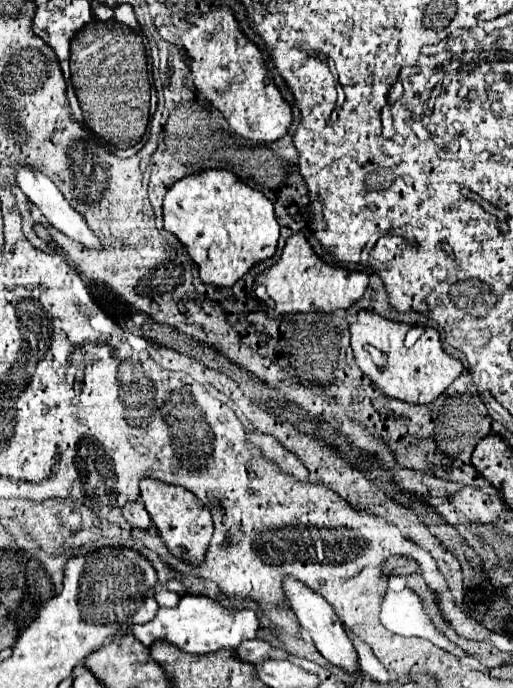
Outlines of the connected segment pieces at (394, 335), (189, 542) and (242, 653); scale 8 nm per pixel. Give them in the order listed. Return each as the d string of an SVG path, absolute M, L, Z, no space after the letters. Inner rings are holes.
M359 312L357 322L351 324L351 348L353 348L353 356L357 366L361 368L361 372L389 398L401 400L401 402L409 402L409 404L431 404L435 402L447 388L451 382L455 382L463 370L463 364L455 358L451 358L449 354L445 354L441 340L439 340L439 332L433 328L427 328L425 334L417 340L417 344L413 348L405 348L403 340L407 334L409 326L401 324L401 322L391 322L381 318L379 314L373 312ZM367 344L375 346L377 350L387 354L387 362L383 370L377 370L375 364L371 362L371 356L367 350L363 350Z
M141 480L141 500L167 550L189 566L201 566L213 536L213 520L209 508L205 508L205 504L201 504L201 500L197 500L197 496L189 490L157 480Z
M245 640L245 644L239 644L235 648L235 656L241 662L249 662L249 664L261 664L267 660L267 652L269 652L271 644L263 642L263 640Z

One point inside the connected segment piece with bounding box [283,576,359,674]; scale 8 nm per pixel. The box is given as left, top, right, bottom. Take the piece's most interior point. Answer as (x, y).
(316, 617)

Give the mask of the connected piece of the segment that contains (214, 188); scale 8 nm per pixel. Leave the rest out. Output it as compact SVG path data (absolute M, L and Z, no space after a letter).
M203 170L199 176L187 176L175 182L163 200L163 228L177 236L181 246L189 252L199 268L201 282L215 288L231 288L253 266L271 258L279 240L279 224L271 200L227 170Z

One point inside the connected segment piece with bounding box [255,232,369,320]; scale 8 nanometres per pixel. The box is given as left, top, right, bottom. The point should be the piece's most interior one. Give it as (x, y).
(300, 283)

